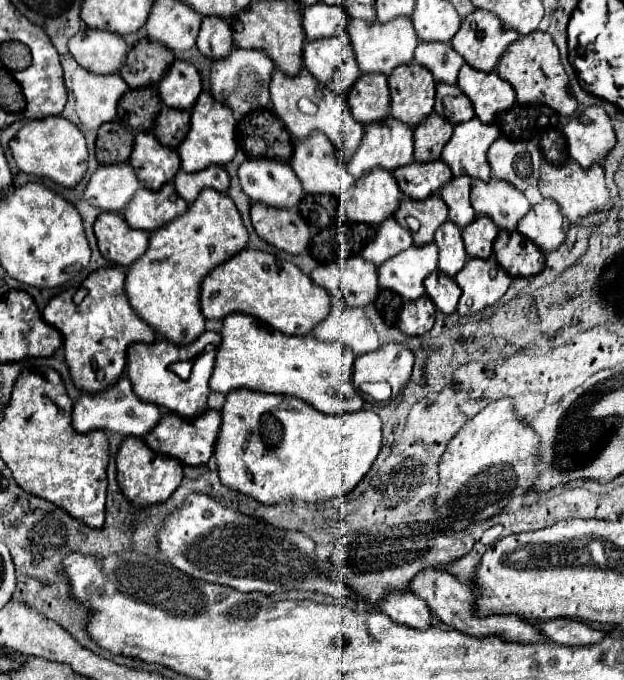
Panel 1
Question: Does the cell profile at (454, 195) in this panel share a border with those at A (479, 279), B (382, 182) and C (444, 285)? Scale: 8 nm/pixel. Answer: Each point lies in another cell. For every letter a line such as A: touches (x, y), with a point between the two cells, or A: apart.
A: apart
B: apart
C: apart

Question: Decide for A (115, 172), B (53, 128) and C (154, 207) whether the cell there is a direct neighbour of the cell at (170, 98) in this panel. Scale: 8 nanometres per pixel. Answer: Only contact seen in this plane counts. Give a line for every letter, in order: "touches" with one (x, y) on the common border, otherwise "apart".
A: apart
B: apart
C: apart

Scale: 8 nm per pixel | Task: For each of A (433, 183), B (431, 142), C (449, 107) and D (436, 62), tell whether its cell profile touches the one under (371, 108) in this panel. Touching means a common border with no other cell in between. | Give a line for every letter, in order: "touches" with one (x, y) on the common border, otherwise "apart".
A: apart
B: apart
C: apart
D: apart

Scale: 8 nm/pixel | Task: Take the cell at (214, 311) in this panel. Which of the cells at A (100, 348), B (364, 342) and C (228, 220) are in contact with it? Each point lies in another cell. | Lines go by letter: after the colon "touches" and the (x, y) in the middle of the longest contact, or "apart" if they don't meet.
A: apart
B: touches (326, 316)
C: touches (207, 275)

